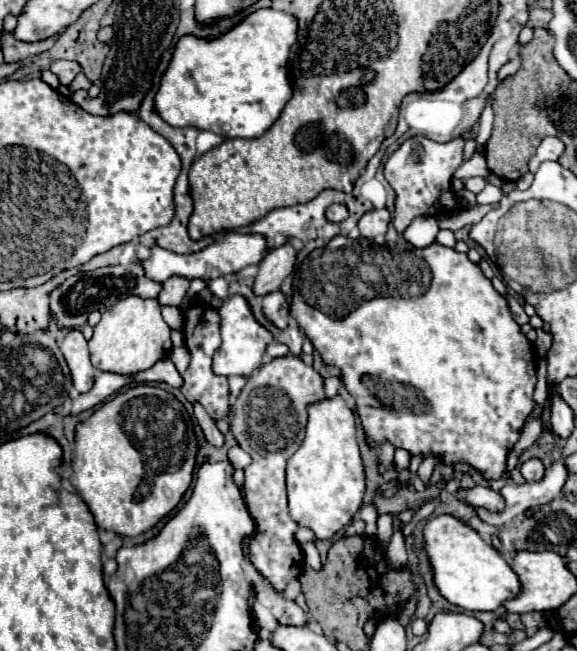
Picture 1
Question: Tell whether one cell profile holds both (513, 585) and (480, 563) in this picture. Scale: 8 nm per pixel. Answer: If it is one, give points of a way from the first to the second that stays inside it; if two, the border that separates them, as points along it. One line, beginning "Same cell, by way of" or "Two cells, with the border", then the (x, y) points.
Same cell, by way of (497, 571)

